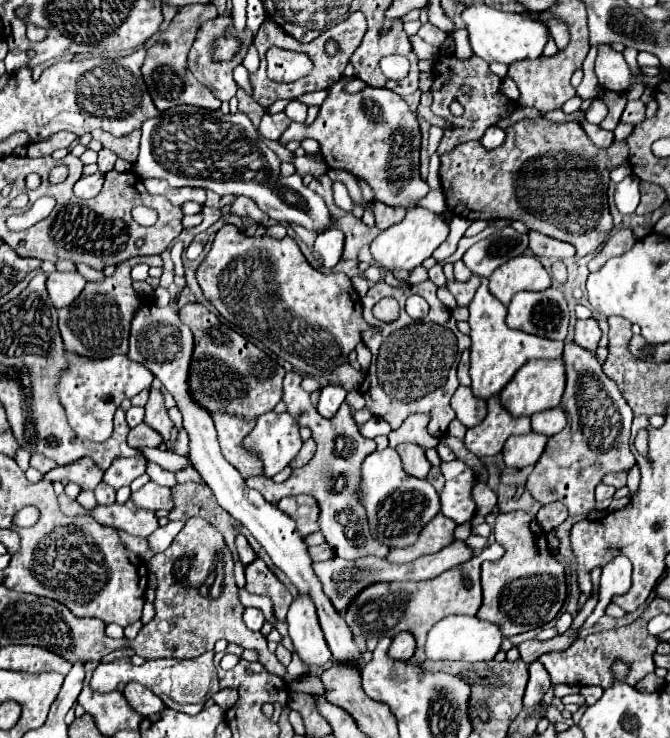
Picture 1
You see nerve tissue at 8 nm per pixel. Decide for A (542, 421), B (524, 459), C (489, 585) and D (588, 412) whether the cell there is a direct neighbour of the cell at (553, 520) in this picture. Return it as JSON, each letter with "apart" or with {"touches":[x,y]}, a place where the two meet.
{"A":"apart","B":"apart","C":{"touches":[540,527]},"D":{"touches":[561,503]}}

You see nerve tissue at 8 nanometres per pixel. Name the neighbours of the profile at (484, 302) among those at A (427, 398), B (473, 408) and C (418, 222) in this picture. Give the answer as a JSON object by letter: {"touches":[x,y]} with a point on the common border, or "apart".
{"A":{"touches":[470,341]},"B":{"touches":[475,396]},"C":"apart"}

